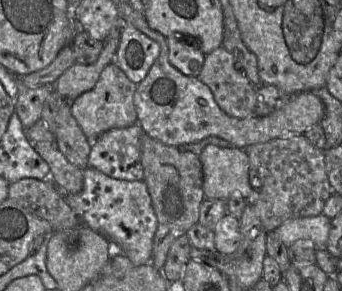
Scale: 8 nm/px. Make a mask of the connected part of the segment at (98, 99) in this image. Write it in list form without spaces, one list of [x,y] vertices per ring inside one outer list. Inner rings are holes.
[[[114,63],[107,65],[100,74],[95,87],[80,95],[71,102],[71,112],[90,142],[95,141],[103,133],[119,128],[127,128],[138,124],[134,105],[134,93],[137,84]]]

